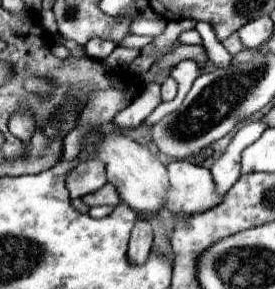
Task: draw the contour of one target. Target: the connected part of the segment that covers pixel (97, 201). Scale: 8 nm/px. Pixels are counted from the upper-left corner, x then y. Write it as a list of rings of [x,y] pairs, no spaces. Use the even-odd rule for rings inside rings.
[[[104,184],[104,188],[100,188],[100,190],[84,196],[82,200],[88,206],[102,206],[102,204],[116,206],[120,202],[120,196],[118,196],[118,192],[116,192],[116,188],[112,184]]]

